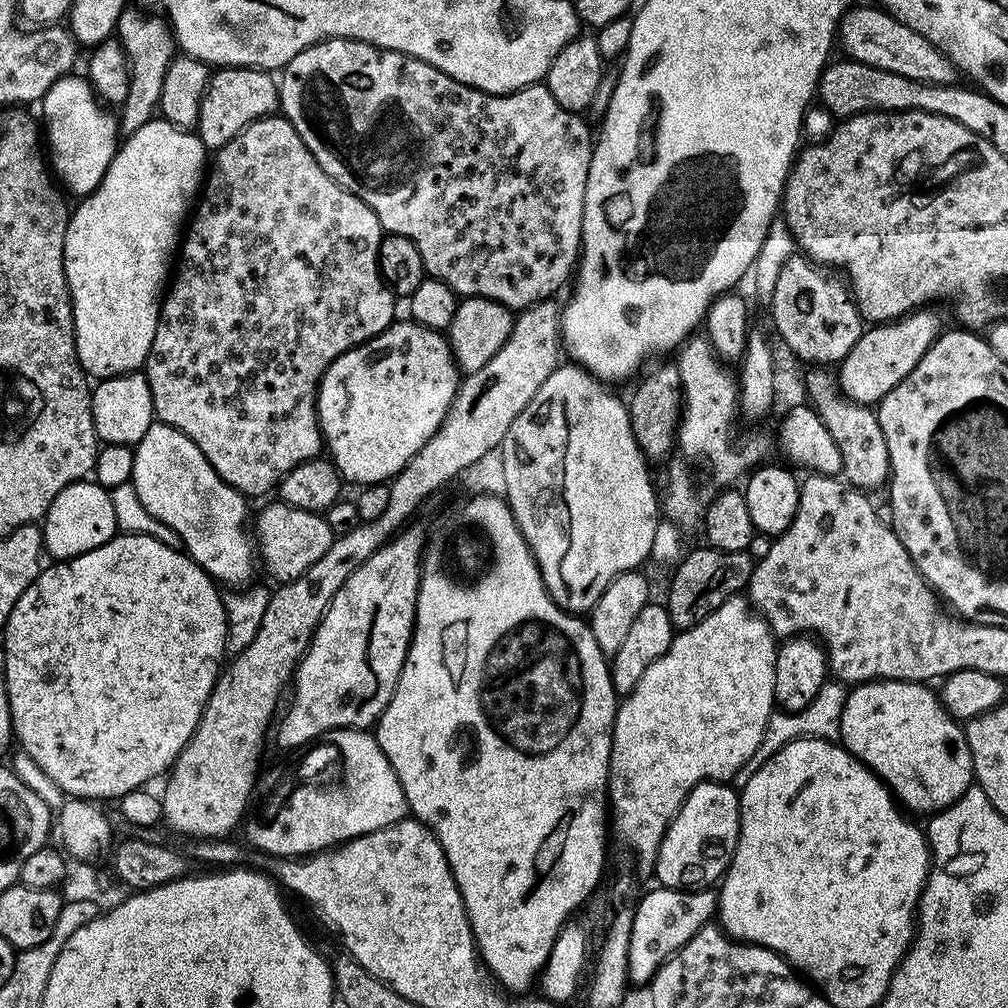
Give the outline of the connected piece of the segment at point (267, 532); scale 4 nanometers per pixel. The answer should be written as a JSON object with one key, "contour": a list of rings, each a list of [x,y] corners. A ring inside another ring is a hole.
{"contour":[[[268,504],[257,516],[255,513],[254,524],[255,520],[254,540],[258,545],[259,559],[263,567],[264,564],[268,567],[269,574],[276,582],[293,580],[310,570],[310,566],[314,566],[314,562],[318,562],[318,558],[330,550],[334,539],[328,521],[321,513],[298,510],[289,504]]]}

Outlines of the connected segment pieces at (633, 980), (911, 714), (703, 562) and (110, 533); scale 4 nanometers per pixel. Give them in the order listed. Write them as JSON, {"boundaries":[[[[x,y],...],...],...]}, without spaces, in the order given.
{"boundaries":[[[[655,886],[634,904],[634,926],[630,930],[628,955],[629,985],[651,985],[661,966],[669,960],[694,934],[702,930],[717,915],[718,896],[712,890],[685,890]]],[[[904,680],[857,684],[847,693],[841,716],[839,743],[861,760],[909,813],[938,813],[974,784],[964,728],[941,706],[939,695],[928,688],[927,683]]],[[[701,546],[692,553],[685,555],[675,565],[676,573],[668,584],[668,600],[666,607],[672,619],[673,629],[683,630],[692,628],[702,618],[714,614],[722,602],[726,602],[731,596],[743,593],[747,589],[754,567],[754,557],[749,552],[727,552]]],[[[88,478],[66,486],[66,490],[62,490],[49,506],[42,521],[42,531],[47,555],[57,561],[73,560],[110,542],[118,532],[111,491]]]]}

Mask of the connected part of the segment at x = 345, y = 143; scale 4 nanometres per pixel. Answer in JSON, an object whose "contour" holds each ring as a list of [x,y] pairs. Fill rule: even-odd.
{"contour":[[[324,40],[320,44],[302,50],[295,56],[279,77],[280,107],[284,119],[289,120],[298,130],[302,142],[314,154],[318,166],[334,178],[346,190],[350,190],[359,200],[364,200],[378,218],[385,233],[402,234],[418,246],[422,254],[425,273],[431,279],[441,280],[457,297],[481,296],[513,310],[523,310],[538,304],[541,300],[555,297],[556,291],[573,279],[574,269],[580,259],[580,235],[586,202],[586,182],[590,174],[594,132],[588,129],[585,117],[579,112],[571,112],[554,99],[547,83],[532,84],[516,92],[506,92],[495,96],[477,88],[466,86],[413,56],[401,52],[387,52],[373,44],[363,44],[357,40]]]}

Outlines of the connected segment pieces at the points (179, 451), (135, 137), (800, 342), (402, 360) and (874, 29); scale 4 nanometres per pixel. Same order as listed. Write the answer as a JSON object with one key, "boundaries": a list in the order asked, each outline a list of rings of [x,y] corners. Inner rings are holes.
{"boundaries":[[[[153,422],[134,446],[134,470],[130,482],[138,490],[142,506],[146,506],[151,516],[170,526],[170,530],[182,538],[183,551],[192,557],[195,564],[202,566],[202,570],[206,570],[213,580],[221,585],[232,584],[228,586],[244,586],[249,583],[247,580],[251,578],[256,564],[258,568],[249,529],[248,532],[244,529],[244,523],[247,520],[249,523],[250,520],[249,501],[244,493],[232,488],[214,471],[210,462],[206,462],[202,450],[198,450],[198,446],[194,446],[194,442],[190,442],[184,432],[179,432],[169,424]]],[[[153,118],[117,147],[116,156],[100,185],[89,196],[83,197],[69,215],[64,273],[68,294],[72,297],[76,353],[80,367],[89,377],[123,376],[143,369],[158,326],[162,289],[182,240],[182,225],[189,219],[190,209],[206,176],[204,155],[205,146],[195,131],[174,126],[163,118]]],[[[803,254],[791,256],[782,266],[770,305],[772,324],[781,342],[808,366],[839,365],[848,357],[850,350],[854,350],[854,342],[858,342],[866,330],[847,283]]],[[[411,318],[402,320],[393,322],[373,340],[338,357],[324,371],[316,390],[316,421],[320,424],[327,455],[341,477],[345,481],[353,480],[356,486],[382,484],[397,476],[402,466],[406,466],[406,462],[430,442],[438,426],[442,426],[460,388],[462,373],[456,366],[447,335],[417,324]]],[[[879,6],[849,8],[838,25],[838,44],[839,47],[840,44],[844,47],[843,55],[847,59],[874,66],[878,70],[902,74],[902,78],[910,78],[923,84],[955,84],[958,80],[958,69],[950,57],[942,54],[938,46],[926,42],[922,34],[910,30],[910,26],[898,22]]]]}

